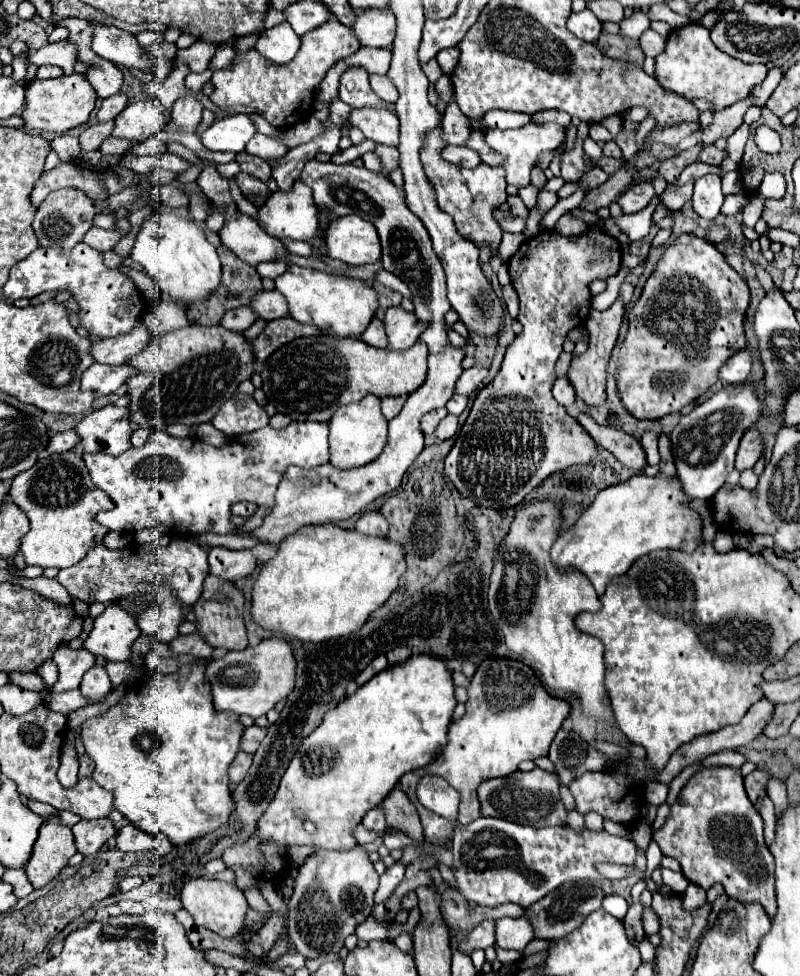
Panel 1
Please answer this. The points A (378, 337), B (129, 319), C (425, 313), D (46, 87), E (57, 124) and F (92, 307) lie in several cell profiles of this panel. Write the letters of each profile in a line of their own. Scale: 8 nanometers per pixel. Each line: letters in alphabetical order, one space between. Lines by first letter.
A
B F
C
D E

